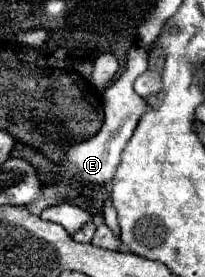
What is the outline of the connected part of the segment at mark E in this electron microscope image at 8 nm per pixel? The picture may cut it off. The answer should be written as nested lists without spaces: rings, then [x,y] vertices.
[[[132,48],[126,54],[126,70],[122,72],[122,76],[104,92],[104,124],[100,128],[100,132],[96,136],[92,136],[90,140],[84,140],[80,144],[72,144],[72,148],[66,150],[66,156],[62,160],[62,170],[58,172],[58,180],[52,186],[44,186],[42,196],[36,202],[30,202],[26,208],[32,214],[40,214],[44,208],[50,208],[54,204],[64,202],[66,198],[72,198],[74,186],[82,188],[82,186],[106,186],[112,182],[114,172],[120,164],[122,152],[140,120],[140,116],[146,112],[146,104],[144,98],[140,98],[134,92],[134,80],[148,68],[148,52],[144,48]]]

